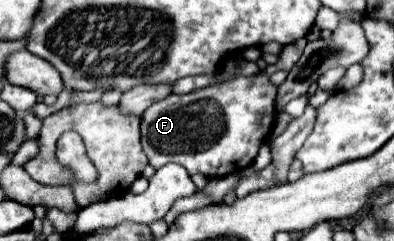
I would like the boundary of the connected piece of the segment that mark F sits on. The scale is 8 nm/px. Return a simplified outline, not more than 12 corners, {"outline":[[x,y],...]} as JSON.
{"outline":[[266,72],[142,114],[154,168],[242,172],[276,120]]}

